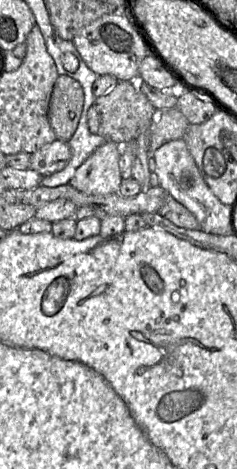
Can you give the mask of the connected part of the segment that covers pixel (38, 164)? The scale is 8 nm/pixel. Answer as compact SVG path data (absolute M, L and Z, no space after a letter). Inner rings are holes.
M55 140L32 153L30 157L29 169L44 177L63 170L71 159L71 151L67 142Z

